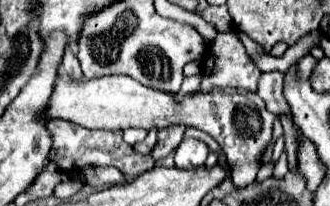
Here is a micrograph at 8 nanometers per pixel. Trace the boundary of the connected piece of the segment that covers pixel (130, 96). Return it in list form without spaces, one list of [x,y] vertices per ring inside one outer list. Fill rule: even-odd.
[[[59,72],[49,104],[43,112],[45,118],[61,118],[85,128],[101,130],[127,130],[145,128],[161,130],[169,126],[191,126],[207,132],[223,148],[227,162],[231,164],[231,178],[235,186],[247,186],[255,180],[259,170],[259,160],[271,144],[273,120],[267,112],[263,100],[257,96],[247,96],[243,92],[211,88],[209,92],[197,90],[187,94],[185,100],[177,100],[177,94],[147,88],[125,74],[109,74],[93,80],[71,80],[65,72]]]

